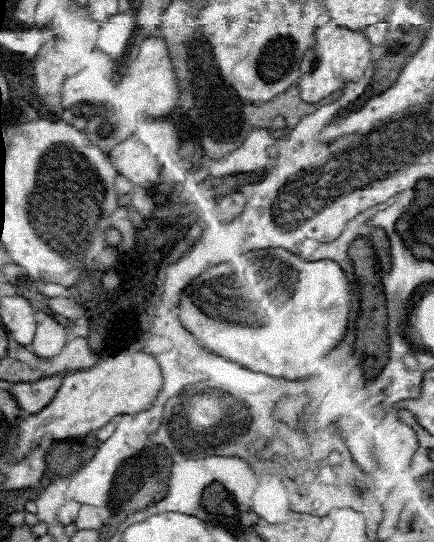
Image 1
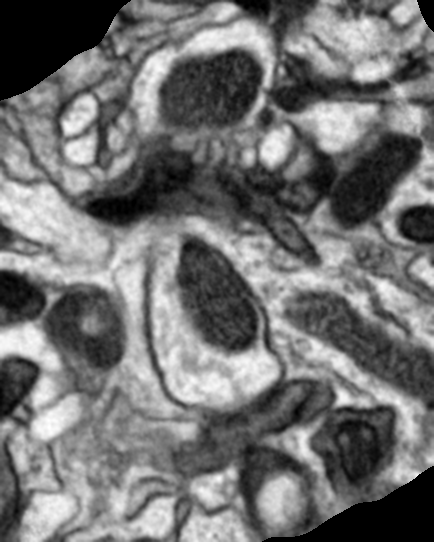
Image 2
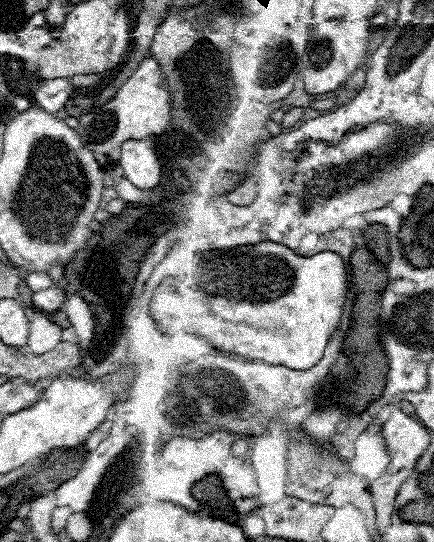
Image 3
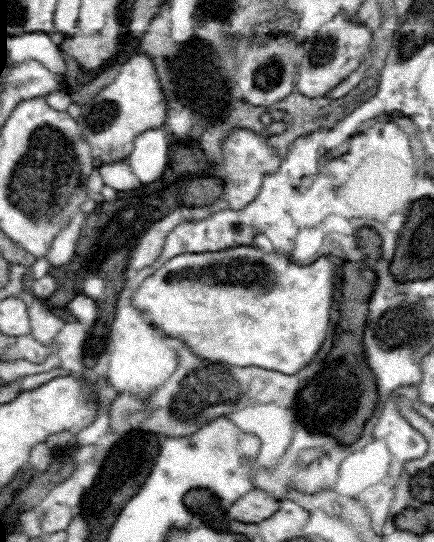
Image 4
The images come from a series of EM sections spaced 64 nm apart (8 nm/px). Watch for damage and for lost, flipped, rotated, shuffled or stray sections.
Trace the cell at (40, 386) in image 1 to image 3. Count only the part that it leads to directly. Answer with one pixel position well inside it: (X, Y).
(8, 399)

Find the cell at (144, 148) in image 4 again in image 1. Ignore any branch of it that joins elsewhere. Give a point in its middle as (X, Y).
(131, 158)

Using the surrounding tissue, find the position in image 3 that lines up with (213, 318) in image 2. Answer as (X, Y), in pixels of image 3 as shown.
(258, 291)

